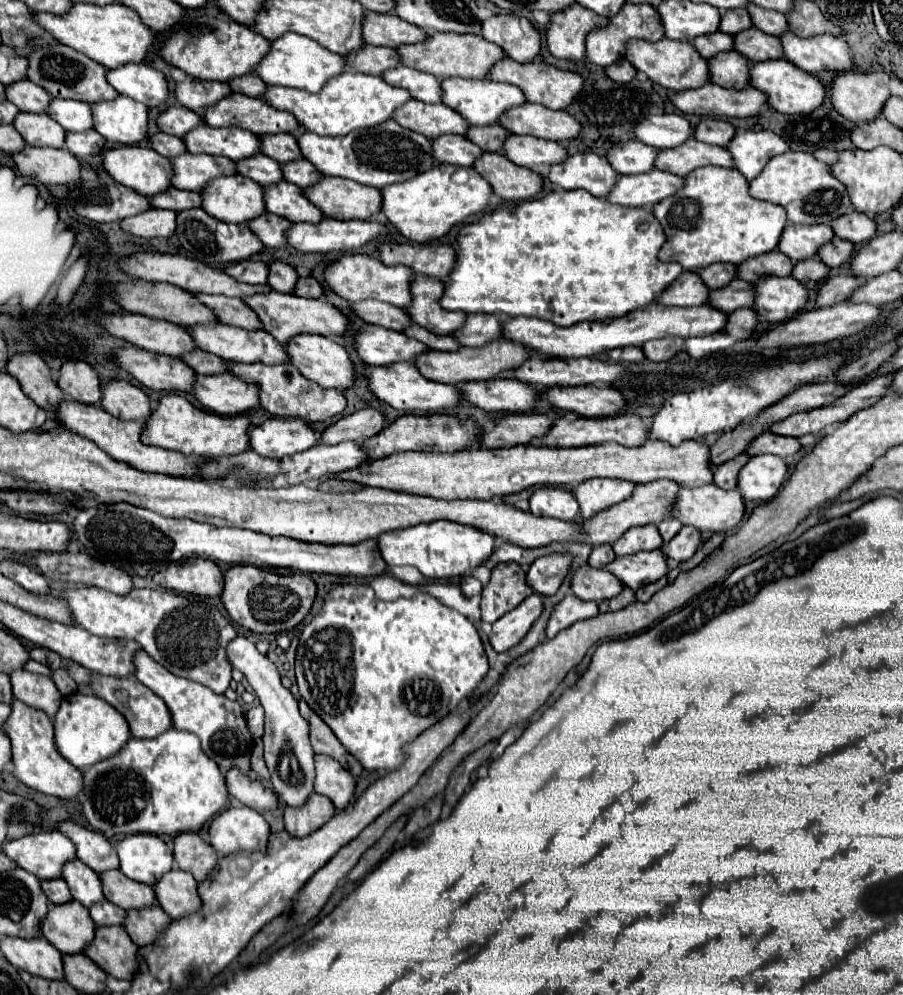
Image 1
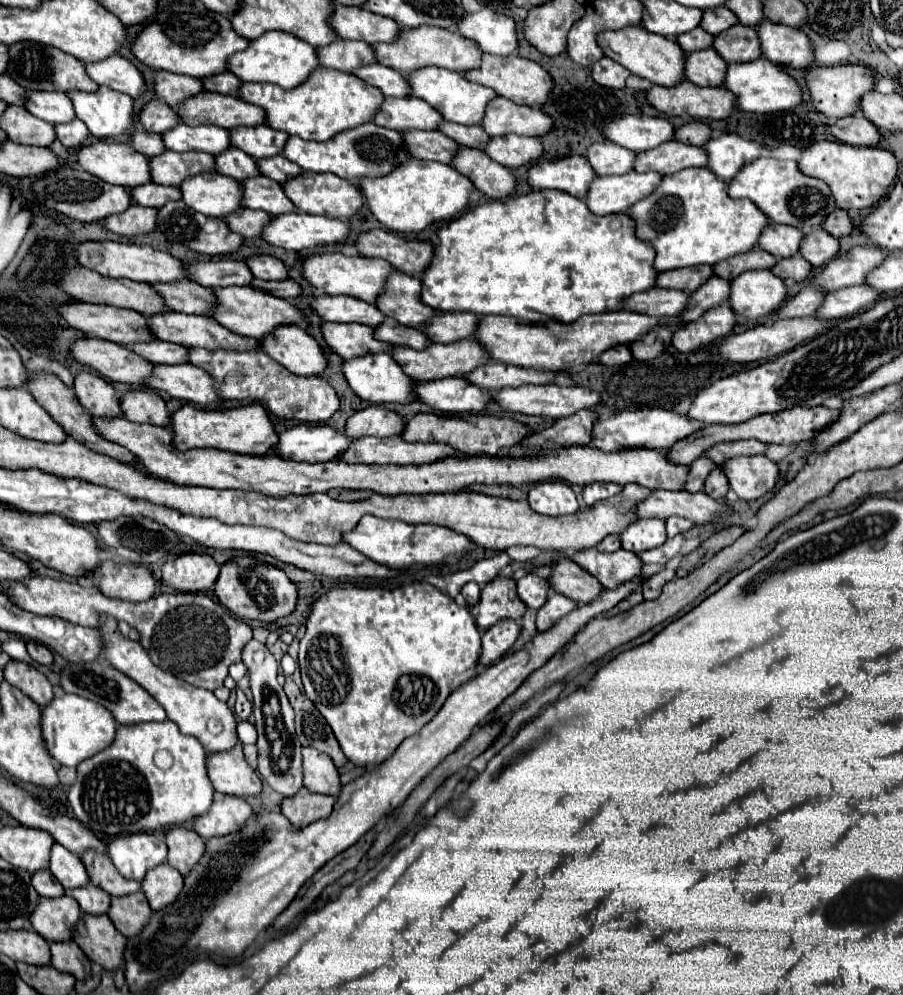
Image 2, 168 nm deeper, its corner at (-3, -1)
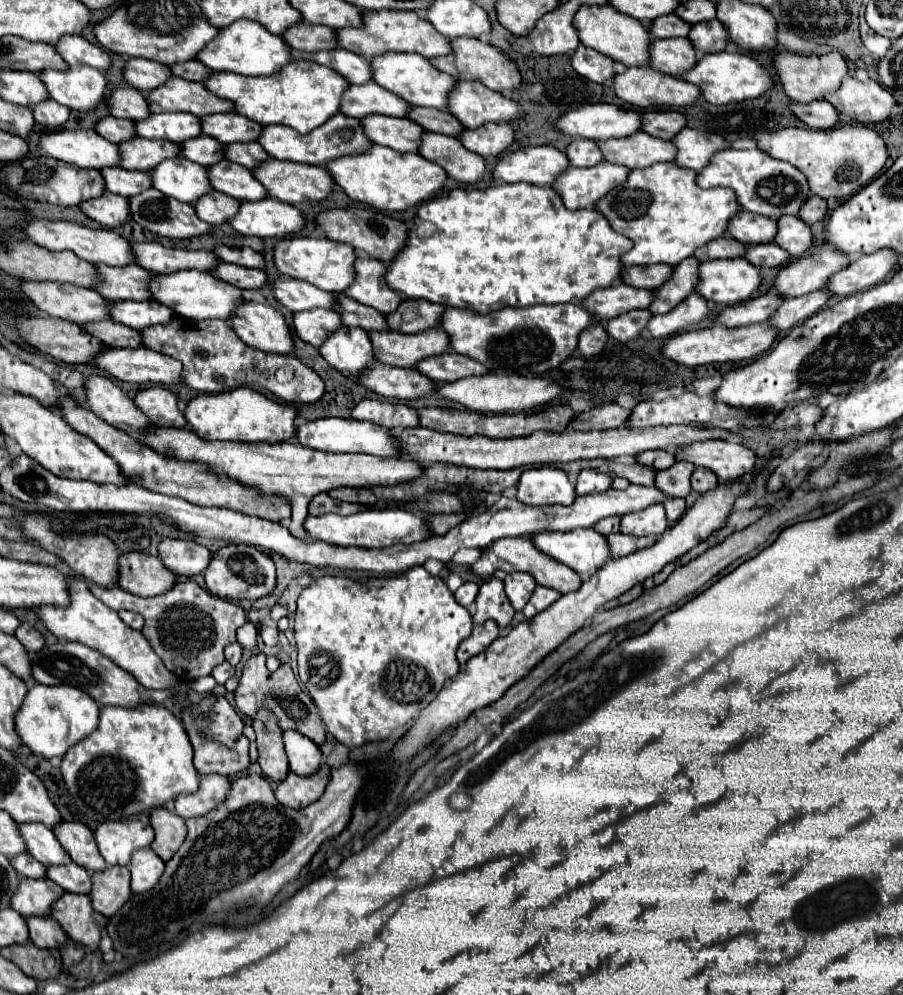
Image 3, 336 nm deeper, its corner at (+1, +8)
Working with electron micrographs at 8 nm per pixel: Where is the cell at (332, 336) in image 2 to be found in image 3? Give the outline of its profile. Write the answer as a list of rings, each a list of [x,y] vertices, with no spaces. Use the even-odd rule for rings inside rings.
[[[314,308],[294,314],[294,330],[304,342],[316,348],[320,346],[320,342],[324,342],[324,338],[328,338],[328,334],[332,334],[332,330],[338,330],[340,326],[344,324],[340,322],[340,314],[336,314],[334,310]]]

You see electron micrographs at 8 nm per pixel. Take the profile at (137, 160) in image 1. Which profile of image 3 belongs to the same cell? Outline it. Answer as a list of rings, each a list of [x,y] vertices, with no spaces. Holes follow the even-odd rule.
[[[56,130],[40,138],[40,150],[52,158],[70,162],[80,168],[102,170],[106,166],[120,166],[118,144],[108,142],[96,130]]]

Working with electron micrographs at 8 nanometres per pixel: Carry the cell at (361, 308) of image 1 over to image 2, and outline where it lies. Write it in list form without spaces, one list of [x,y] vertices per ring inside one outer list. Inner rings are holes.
[[[316,295],[310,299],[312,311],[324,321],[340,321],[340,323],[360,323],[378,327],[384,319],[378,307],[354,297],[330,297]]]

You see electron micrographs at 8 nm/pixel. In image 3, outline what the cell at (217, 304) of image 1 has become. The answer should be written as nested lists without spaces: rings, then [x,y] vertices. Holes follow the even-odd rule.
[[[98,266],[100,276],[102,276],[102,286],[98,286],[96,290],[100,294],[104,294],[104,298],[112,300],[112,302],[122,302],[122,300],[152,300],[152,292],[150,292],[150,282],[154,278],[154,274],[142,266],[120,266],[120,268],[112,268],[112,266]]]

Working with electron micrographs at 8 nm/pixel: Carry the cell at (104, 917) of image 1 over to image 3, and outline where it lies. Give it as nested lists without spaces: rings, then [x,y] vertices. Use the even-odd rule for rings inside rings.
[[[70,862],[66,866],[52,866],[46,870],[48,878],[54,880],[58,886],[62,886],[66,892],[72,894],[88,894],[92,890],[92,876],[82,866]]]

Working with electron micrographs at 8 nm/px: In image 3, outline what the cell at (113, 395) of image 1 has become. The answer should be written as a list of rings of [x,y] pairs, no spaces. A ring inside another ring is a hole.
[[[160,386],[134,392],[134,404],[142,410],[146,418],[150,418],[154,426],[174,426],[174,428],[186,426],[184,414],[178,410],[176,402],[178,398],[170,390]]]

